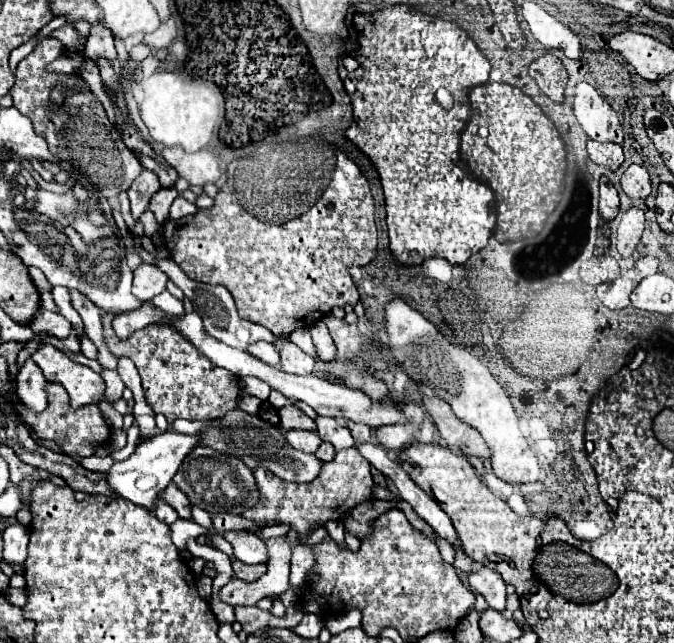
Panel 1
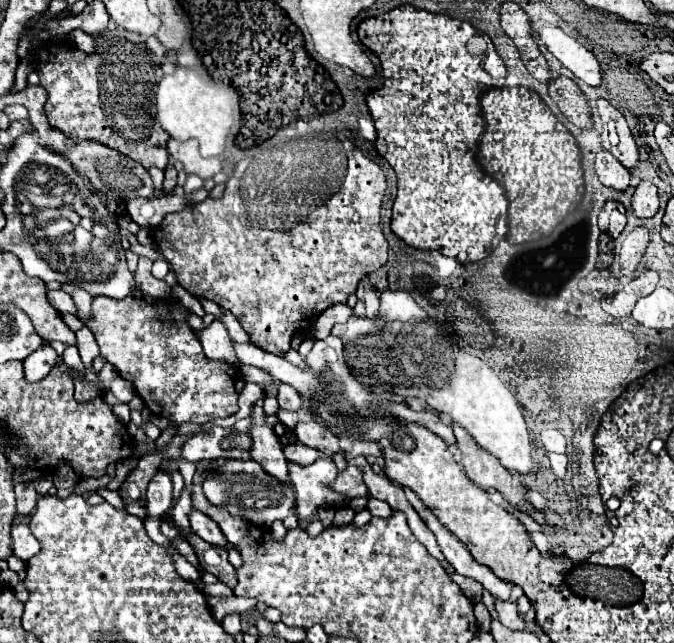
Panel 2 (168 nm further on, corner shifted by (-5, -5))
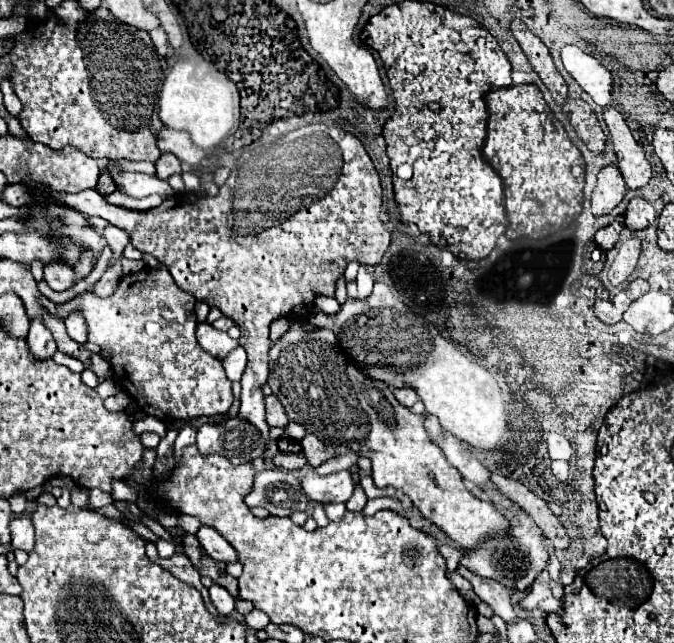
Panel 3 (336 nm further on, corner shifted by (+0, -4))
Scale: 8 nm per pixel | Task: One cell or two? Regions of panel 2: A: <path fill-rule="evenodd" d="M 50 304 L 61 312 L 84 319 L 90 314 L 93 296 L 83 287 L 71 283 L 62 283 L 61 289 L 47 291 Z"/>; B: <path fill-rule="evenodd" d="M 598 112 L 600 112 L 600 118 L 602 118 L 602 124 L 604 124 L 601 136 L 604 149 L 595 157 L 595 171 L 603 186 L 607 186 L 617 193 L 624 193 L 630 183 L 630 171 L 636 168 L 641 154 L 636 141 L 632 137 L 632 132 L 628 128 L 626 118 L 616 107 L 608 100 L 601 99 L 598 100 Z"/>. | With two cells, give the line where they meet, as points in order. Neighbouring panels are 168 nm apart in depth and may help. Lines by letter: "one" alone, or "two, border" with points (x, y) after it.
A: two, border (61, 289), (71, 298), (79, 316)
B: two, border (604, 149), (607, 149), (629, 171)

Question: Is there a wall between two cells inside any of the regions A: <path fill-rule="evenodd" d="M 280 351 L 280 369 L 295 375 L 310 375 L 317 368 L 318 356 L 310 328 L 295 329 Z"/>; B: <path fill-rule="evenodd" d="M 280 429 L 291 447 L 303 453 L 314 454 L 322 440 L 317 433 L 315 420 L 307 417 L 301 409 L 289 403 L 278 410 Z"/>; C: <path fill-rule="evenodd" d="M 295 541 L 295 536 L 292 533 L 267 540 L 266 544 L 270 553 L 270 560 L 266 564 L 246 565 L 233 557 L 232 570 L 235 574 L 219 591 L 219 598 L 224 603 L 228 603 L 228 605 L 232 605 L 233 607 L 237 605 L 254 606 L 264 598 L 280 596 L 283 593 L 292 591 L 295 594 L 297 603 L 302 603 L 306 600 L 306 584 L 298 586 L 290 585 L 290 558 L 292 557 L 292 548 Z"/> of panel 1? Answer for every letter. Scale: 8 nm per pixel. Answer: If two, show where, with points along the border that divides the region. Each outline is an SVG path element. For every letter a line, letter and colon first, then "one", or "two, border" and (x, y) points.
A: two, border (288, 342), (296, 344), (316, 361)
B: two, border (315, 431), (295, 428), (284, 432)
C: two, border (266, 564), (266, 570), (252, 581), (234, 576)

